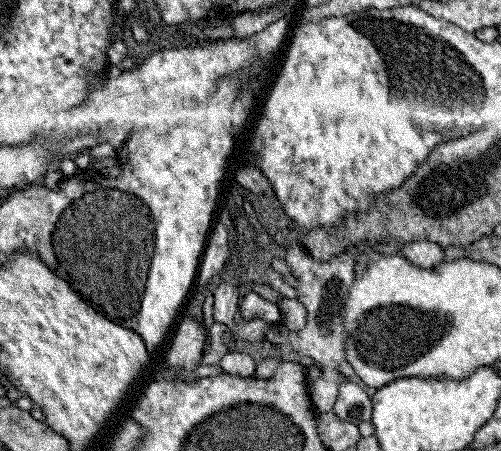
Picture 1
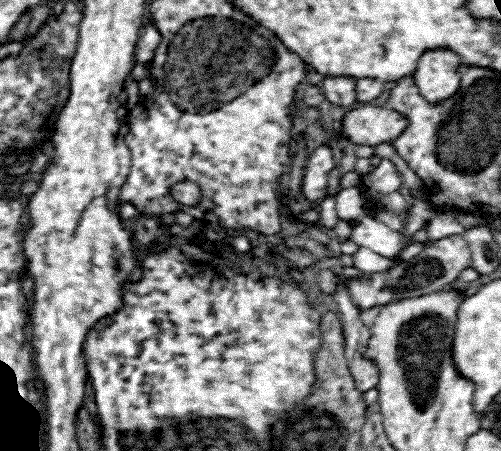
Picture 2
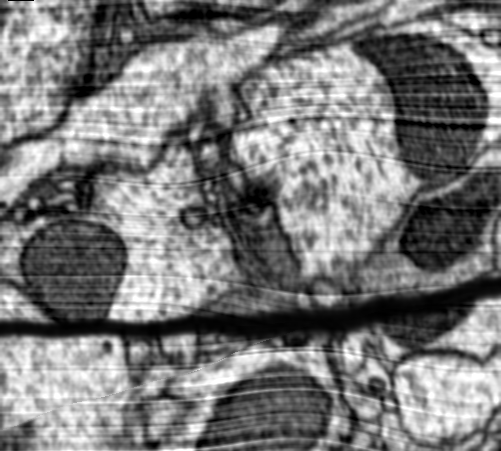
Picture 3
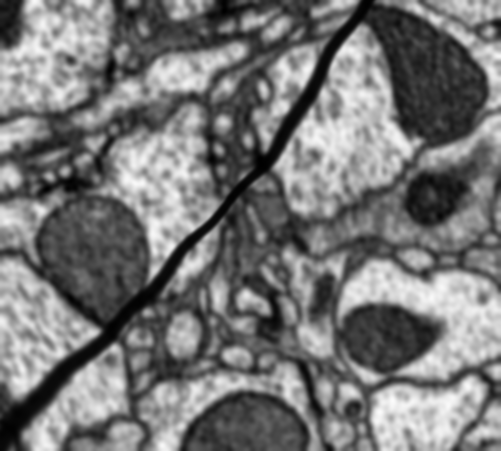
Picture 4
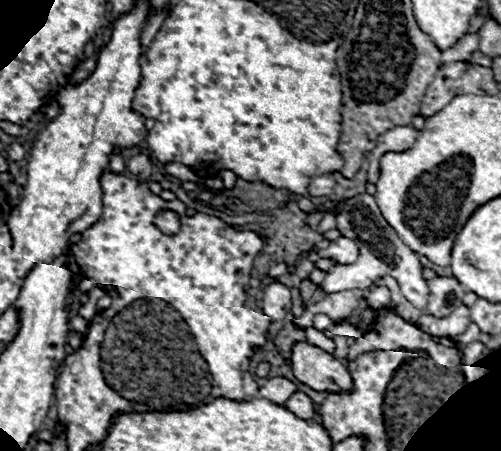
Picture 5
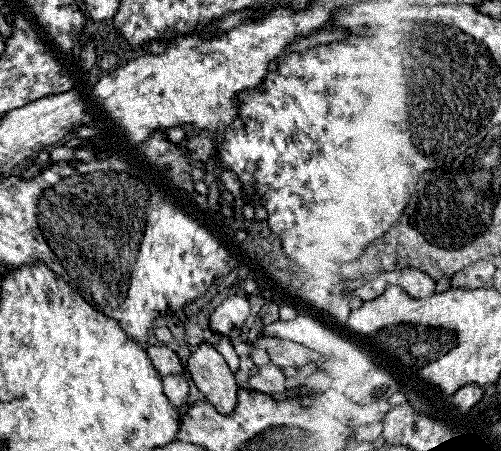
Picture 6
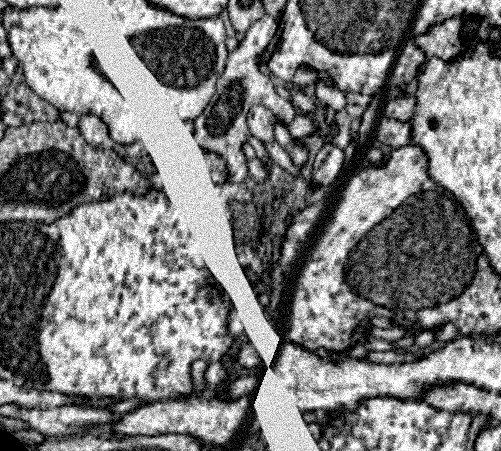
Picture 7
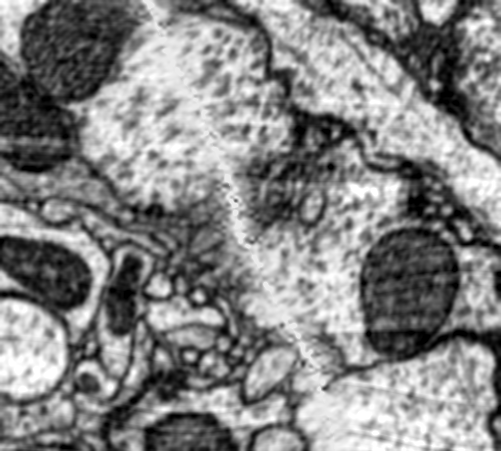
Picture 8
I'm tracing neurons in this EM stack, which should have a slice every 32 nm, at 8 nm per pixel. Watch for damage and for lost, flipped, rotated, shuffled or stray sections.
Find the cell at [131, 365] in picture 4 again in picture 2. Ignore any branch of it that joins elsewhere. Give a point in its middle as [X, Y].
[365, 89]

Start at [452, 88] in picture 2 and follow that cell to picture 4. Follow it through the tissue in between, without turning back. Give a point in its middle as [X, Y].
[122, 440]

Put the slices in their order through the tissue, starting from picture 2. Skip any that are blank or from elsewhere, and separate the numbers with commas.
2, 8, 6, 5, 3, 7, 1, 4

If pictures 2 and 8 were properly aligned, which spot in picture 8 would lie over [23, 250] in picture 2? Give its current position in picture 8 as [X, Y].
[352, 19]

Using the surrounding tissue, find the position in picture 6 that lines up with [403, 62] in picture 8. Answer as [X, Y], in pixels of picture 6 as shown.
[119, 65]

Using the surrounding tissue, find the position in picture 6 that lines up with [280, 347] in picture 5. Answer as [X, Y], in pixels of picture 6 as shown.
[190, 329]

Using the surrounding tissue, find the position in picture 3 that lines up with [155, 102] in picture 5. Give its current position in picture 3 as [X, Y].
[259, 101]

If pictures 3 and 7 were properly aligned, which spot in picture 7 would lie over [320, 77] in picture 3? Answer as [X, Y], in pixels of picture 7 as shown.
[98, 364]

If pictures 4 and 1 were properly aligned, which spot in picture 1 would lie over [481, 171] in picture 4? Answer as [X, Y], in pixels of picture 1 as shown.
[498, 165]

